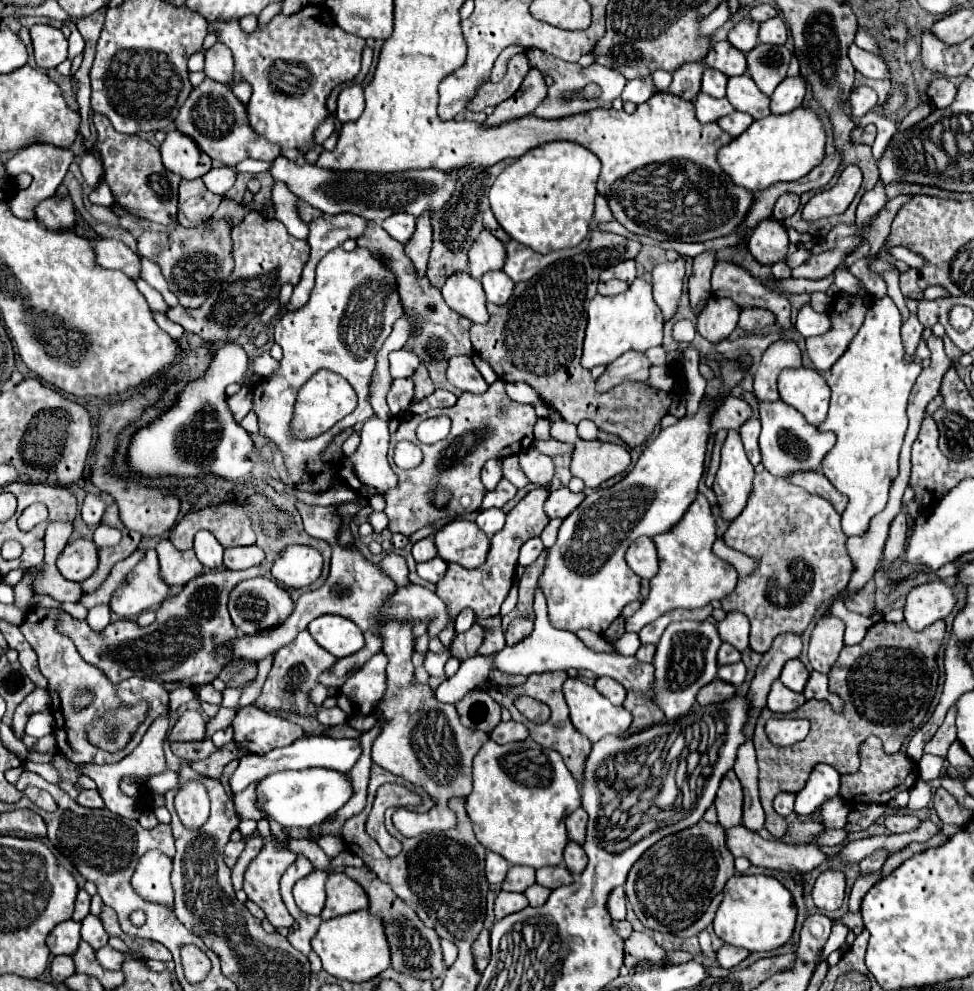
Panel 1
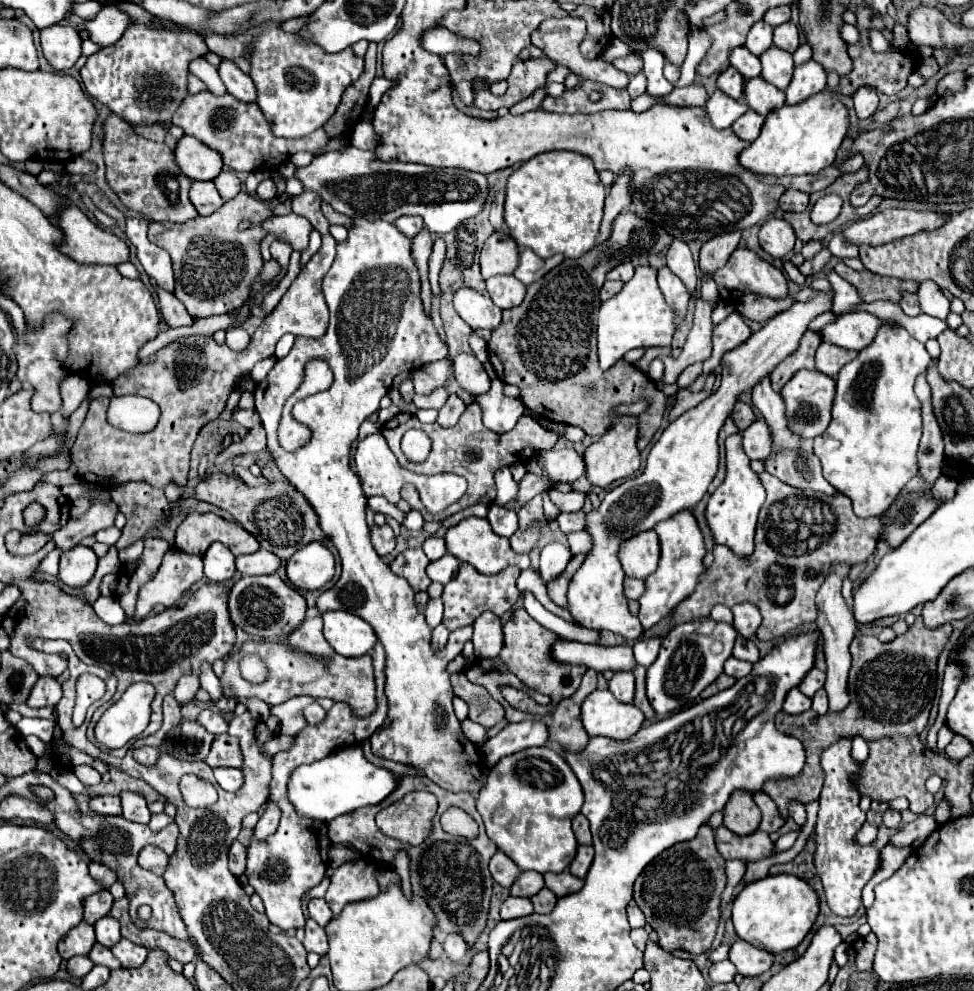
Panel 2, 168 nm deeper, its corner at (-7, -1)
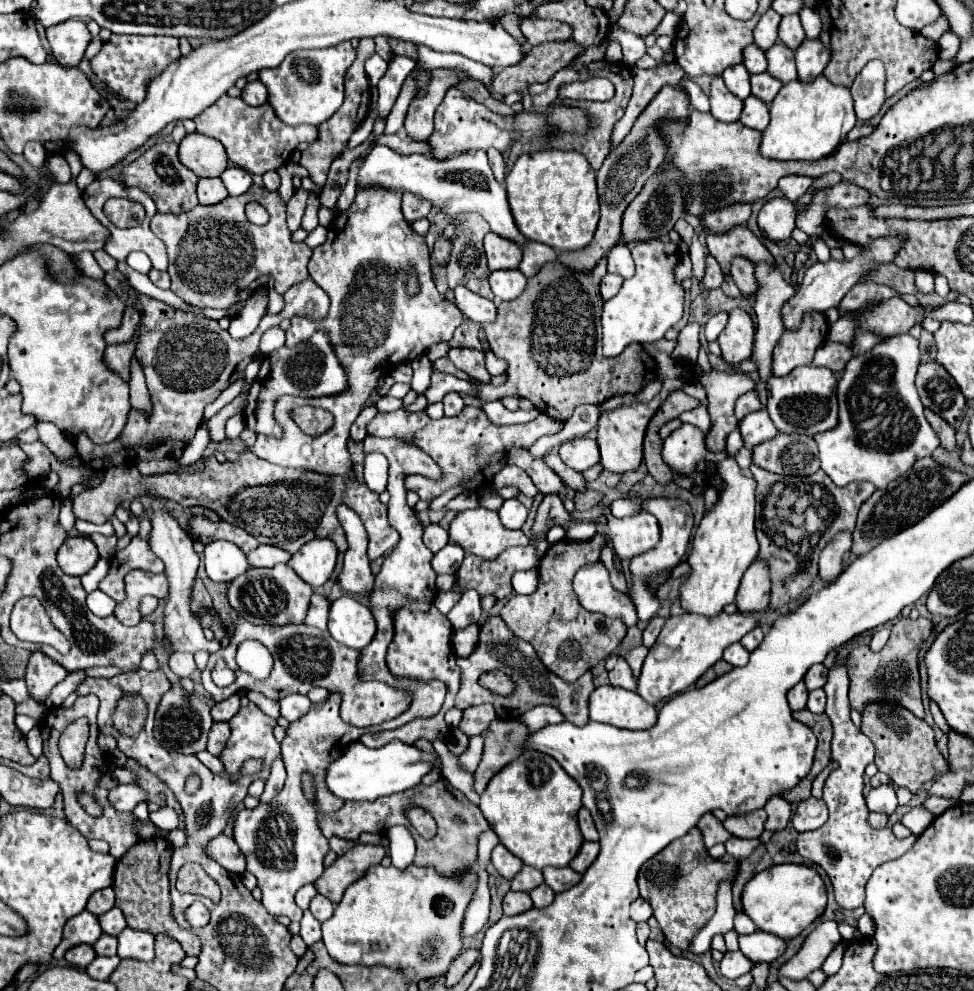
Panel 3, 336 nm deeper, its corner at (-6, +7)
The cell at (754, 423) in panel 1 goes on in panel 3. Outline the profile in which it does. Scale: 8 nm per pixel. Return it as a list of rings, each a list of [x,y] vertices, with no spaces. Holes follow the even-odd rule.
[[[765,408],[753,412],[753,414],[747,414],[741,422],[739,422],[739,430],[741,430],[741,436],[745,440],[745,444],[751,448],[751,446],[757,446],[769,438],[773,438],[777,434],[777,428],[775,424],[771,422],[769,414]]]

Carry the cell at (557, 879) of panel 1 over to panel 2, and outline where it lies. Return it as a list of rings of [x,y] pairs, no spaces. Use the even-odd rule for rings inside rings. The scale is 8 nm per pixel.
[[[546,872],[544,880],[546,880],[546,888],[552,890],[558,898],[560,896],[568,896],[572,892],[578,892],[584,886],[584,880],[572,876],[570,872],[560,872],[560,874]]]

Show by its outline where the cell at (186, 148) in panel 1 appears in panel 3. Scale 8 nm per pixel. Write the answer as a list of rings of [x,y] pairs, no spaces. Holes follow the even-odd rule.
[[[187,134],[179,144],[179,160],[197,176],[221,176],[227,168],[225,148],[203,134]]]

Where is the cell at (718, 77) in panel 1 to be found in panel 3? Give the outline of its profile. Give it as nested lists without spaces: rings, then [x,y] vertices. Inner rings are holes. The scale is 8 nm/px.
[[[743,64],[727,68],[723,72],[723,80],[727,84],[727,88],[741,100],[745,100],[751,94],[751,86],[749,86],[749,72]]]

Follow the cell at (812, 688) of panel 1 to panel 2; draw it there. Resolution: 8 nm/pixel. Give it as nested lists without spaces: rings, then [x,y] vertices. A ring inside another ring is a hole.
[[[820,688],[814,698],[812,698],[812,710],[816,710],[818,714],[824,714],[828,710],[828,694],[824,688]]]

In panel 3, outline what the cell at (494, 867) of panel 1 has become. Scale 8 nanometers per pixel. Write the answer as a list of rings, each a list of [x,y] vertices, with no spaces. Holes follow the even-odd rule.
[[[497,844],[497,846],[493,848],[491,862],[493,862],[495,870],[497,870],[501,876],[505,876],[507,880],[513,880],[513,876],[523,868],[523,862],[521,862],[517,856],[513,856],[507,848],[503,848],[501,844]]]

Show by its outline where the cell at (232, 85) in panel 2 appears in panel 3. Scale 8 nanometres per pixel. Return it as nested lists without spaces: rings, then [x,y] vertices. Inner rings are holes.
[[[255,80],[255,82],[249,82],[245,88],[243,88],[243,94],[241,94],[241,98],[247,102],[247,104],[251,104],[251,106],[261,106],[261,104],[265,104],[267,102],[267,88],[259,82],[259,80]]]

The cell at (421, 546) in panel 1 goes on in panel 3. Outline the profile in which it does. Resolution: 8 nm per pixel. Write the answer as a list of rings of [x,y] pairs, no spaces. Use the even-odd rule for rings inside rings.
[[[429,524],[425,528],[423,534],[423,542],[427,548],[431,548],[431,552],[439,552],[443,546],[449,544],[449,534],[445,528],[441,528],[439,524]]]

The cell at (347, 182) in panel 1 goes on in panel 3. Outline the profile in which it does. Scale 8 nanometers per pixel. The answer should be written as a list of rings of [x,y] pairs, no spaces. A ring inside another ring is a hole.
[[[377,144],[369,152],[369,156],[365,158],[365,162],[359,170],[359,184],[361,186],[379,184],[385,188],[419,194],[421,198],[429,200],[433,206],[447,212],[451,218],[455,218],[459,214],[477,212],[489,222],[489,226],[495,234],[499,234],[519,246],[523,246],[527,242],[527,238],[515,226],[505,188],[495,180],[491,166],[487,162],[487,154],[483,150],[467,152],[467,154],[455,156],[455,158],[447,158],[447,160],[435,160],[433,156],[425,156],[425,154],[399,156],[391,148]]]

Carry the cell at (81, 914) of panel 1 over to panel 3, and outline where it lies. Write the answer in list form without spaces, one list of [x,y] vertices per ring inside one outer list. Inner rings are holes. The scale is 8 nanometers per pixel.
[[[113,888],[97,890],[95,894],[91,894],[91,898],[89,898],[89,902],[87,902],[87,910],[93,912],[95,916],[105,914],[105,912],[111,910],[113,906],[115,906],[115,892],[113,892]]]

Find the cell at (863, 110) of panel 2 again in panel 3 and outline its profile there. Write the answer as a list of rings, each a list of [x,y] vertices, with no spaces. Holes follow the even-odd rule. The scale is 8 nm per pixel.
[[[871,60],[855,78],[851,86],[855,100],[855,114],[861,124],[869,122],[879,114],[885,102],[885,64],[881,60]]]

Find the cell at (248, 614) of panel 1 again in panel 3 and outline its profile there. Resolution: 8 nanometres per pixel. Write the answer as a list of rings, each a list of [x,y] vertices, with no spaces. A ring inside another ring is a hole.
[[[277,564],[273,568],[249,568],[249,572],[233,580],[233,584],[229,584],[227,590],[229,604],[237,610],[237,614],[243,620],[249,620],[251,624],[271,624],[271,626],[301,624],[307,616],[311,594],[313,588],[305,584],[287,564]]]

